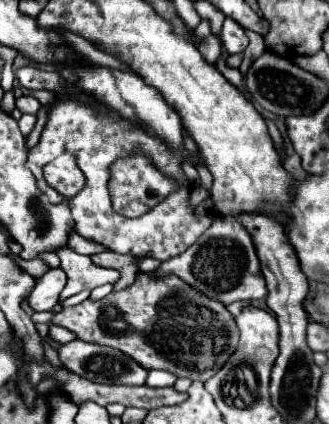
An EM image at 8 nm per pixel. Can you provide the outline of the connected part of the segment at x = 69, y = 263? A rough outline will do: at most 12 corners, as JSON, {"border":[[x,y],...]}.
{"border":[[69,247],[59,249],[67,285],[61,301],[115,283],[119,271],[99,267]]}

